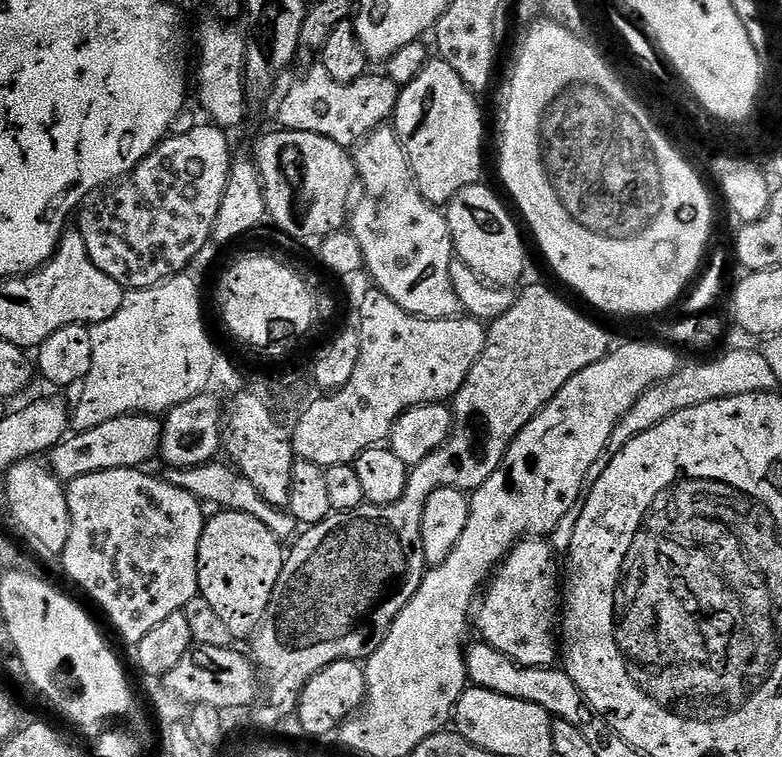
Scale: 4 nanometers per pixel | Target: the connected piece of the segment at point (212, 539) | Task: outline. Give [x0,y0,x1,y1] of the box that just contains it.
[198,510,285,641]

